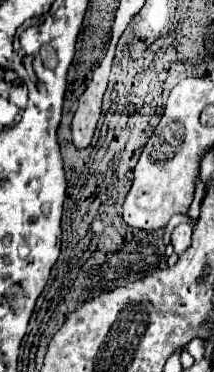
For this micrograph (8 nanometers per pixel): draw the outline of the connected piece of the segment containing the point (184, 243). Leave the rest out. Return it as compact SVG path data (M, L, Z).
M179 224L173 230L171 244L173 244L173 248L175 248L177 254L183 254L191 246L191 234L193 234L193 228L189 224Z

